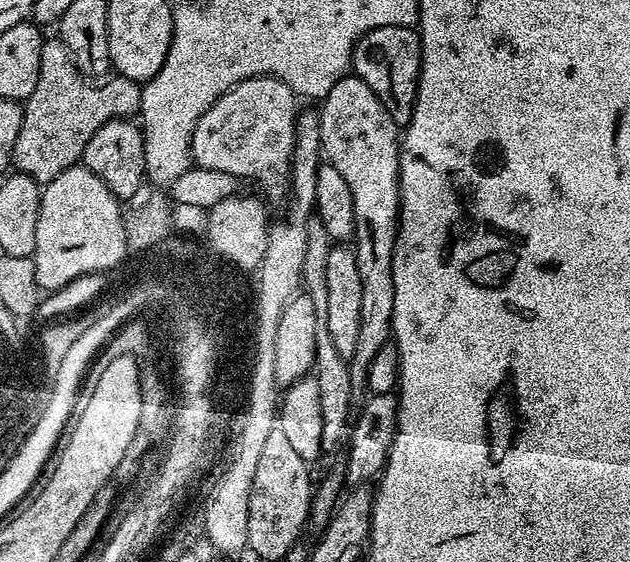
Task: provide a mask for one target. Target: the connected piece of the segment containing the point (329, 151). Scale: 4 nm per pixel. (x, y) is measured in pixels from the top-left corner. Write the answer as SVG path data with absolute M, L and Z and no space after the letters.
M345 75L335 82L331 90L320 101L321 118L321 151L324 159L347 182L351 189L351 199L355 201L355 230L351 241L353 253L357 255L359 282L363 286L363 299L359 305L359 338L355 342L355 350L348 361L350 386L353 390L364 389L369 378L369 366L379 354L383 345L390 343L393 331L393 307L395 292L393 290L393 247L397 241L397 225L399 223L399 205L401 203L401 146L399 143L399 126L387 114L387 106L379 102L375 90L367 86L361 77Z

